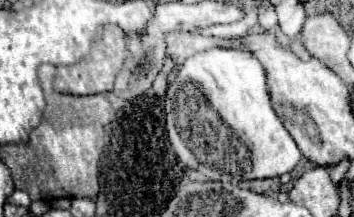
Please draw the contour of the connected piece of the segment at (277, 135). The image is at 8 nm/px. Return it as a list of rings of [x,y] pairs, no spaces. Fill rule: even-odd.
[[[212,48],[188,58],[180,68],[178,78],[168,88],[164,114],[166,114],[168,140],[172,142],[178,160],[184,166],[198,168],[212,180],[242,182],[254,178],[274,178],[292,172],[302,158],[296,142],[292,140],[292,136],[282,126],[282,122],[278,120],[276,112],[270,106],[266,72],[262,64],[250,52],[244,50]]]

